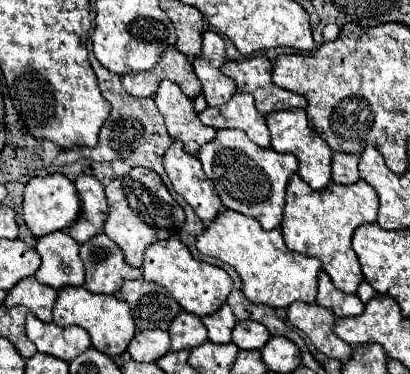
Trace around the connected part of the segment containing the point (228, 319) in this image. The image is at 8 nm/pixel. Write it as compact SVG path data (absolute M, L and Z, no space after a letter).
M226 303L212 315L202 317L202 323L206 325L208 339L212 343L230 343L232 341L232 329L236 325L236 319L234 319L234 313L230 311L230 307L226 307Z

